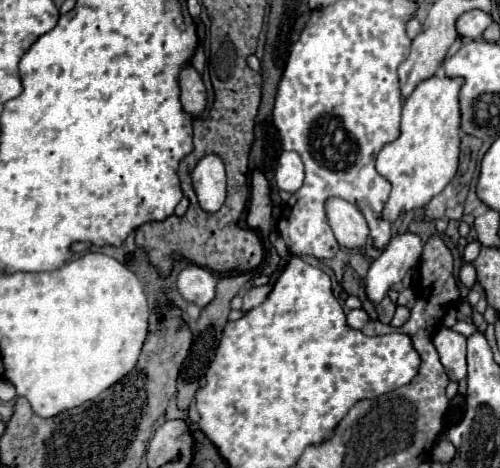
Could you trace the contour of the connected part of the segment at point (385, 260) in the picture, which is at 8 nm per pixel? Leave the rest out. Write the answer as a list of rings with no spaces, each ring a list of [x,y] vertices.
[[[414,232],[396,234],[386,250],[372,262],[366,276],[366,294],[372,302],[380,302],[388,288],[404,278],[404,274],[418,264],[422,254],[422,240]]]

